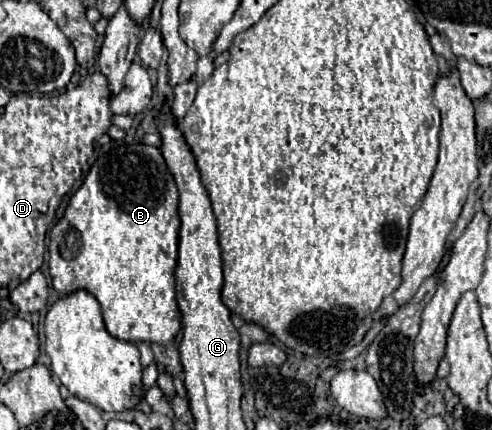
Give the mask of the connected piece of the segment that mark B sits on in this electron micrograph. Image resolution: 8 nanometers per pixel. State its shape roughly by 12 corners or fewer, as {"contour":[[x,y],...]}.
{"contour":[[162,152],[100,156],[50,230],[50,276],[106,330],[168,344],[178,188]]}

